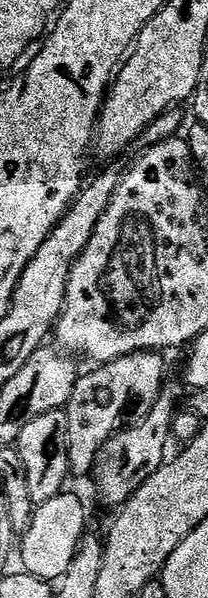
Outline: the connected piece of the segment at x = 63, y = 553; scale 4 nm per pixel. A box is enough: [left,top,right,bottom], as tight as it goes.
[20,493,87,581]

